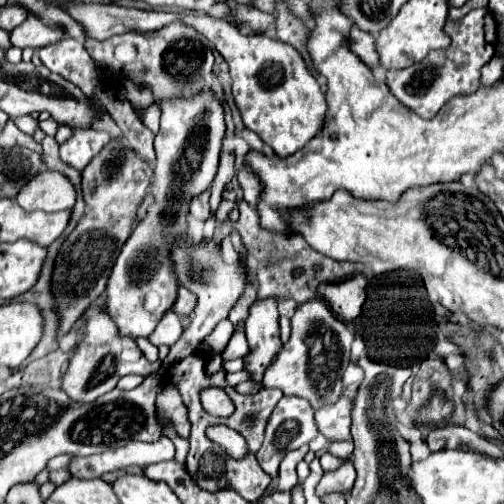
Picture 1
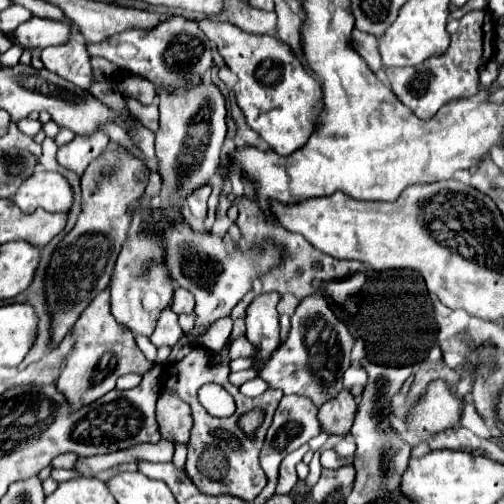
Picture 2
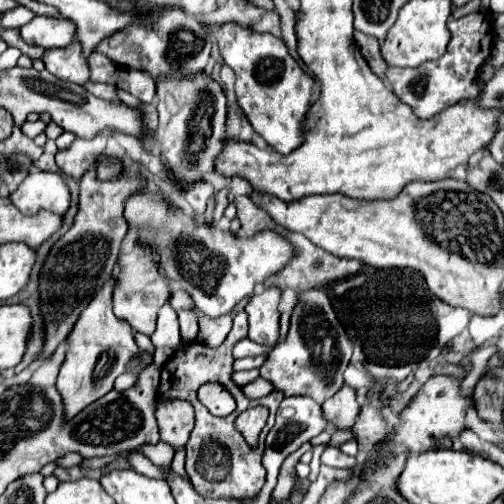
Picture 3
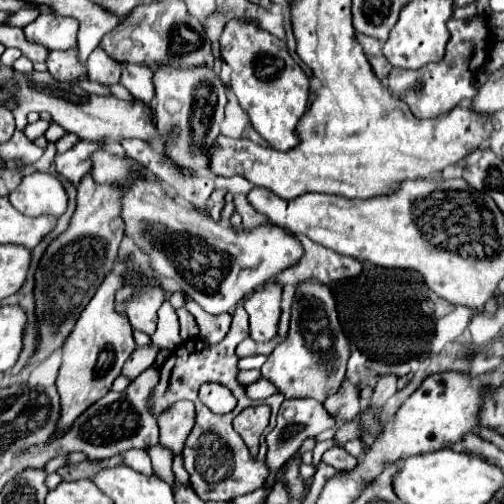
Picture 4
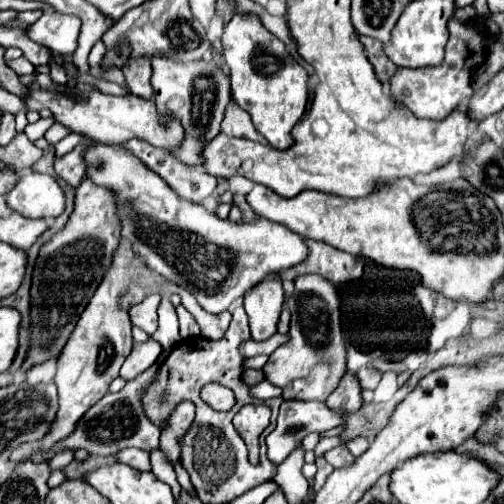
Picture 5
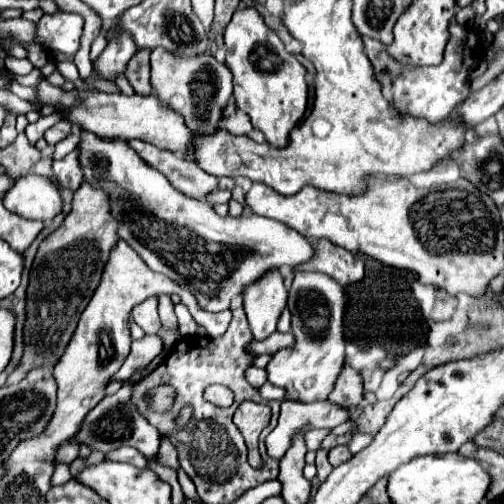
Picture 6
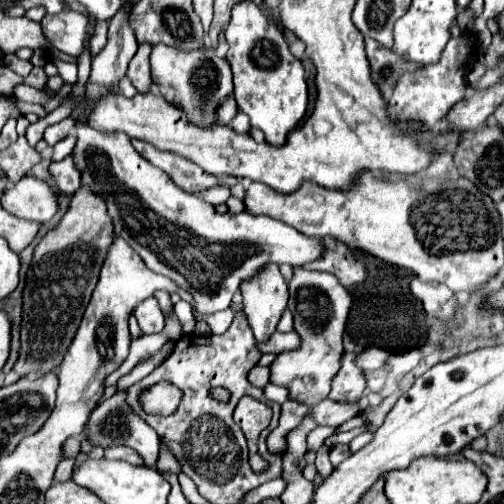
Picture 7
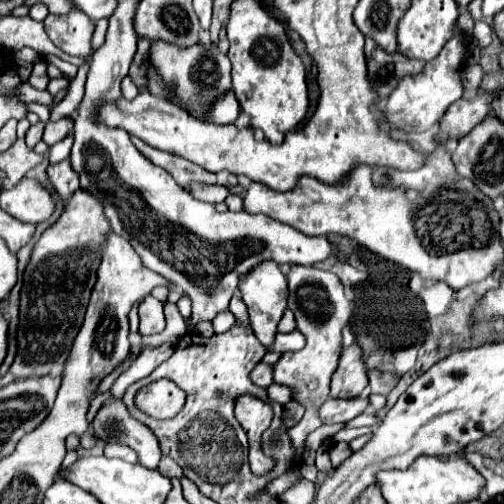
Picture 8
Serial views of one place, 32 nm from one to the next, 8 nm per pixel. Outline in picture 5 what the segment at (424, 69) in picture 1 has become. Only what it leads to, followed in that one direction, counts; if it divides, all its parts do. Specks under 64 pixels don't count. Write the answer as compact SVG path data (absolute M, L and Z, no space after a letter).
M452 18L448 22L448 30L450 30L450 40L446 44L446 56L444 56L442 64L414 68L414 70L412 68L398 68L396 76L392 76L392 80L390 80L392 96L396 100L400 100L402 104L406 104L416 118L442 120L444 116L448 116L452 112L452 108L458 108L460 104L466 104L474 94L474 90L472 90L472 74L480 68L480 64L486 62L486 28L484 26L480 26L476 20L460 22L460 20Z

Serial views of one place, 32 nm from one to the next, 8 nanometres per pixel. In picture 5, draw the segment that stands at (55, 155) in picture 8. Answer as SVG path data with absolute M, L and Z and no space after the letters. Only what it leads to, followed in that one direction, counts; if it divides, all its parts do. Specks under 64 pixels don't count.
M70 132L66 138L62 138L54 148L56 148L56 156L64 156L66 152L70 152L78 142L82 142L82 136Z

